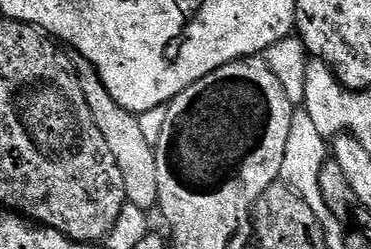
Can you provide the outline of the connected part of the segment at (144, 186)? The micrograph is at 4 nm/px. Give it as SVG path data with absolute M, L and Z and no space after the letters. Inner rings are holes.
M88 72L85 78L79 79L80 91L84 97L86 108L98 128L102 132L102 140L110 148L114 160L118 164L118 172L122 172L122 184L124 185L125 199L137 211L148 210L158 203L158 168L156 167L156 152L153 143L148 142L144 135L144 130L140 127L141 119L135 114L131 114L126 108L122 108L106 92L106 84L97 78L95 73ZM140 209L140 210L139 210Z

